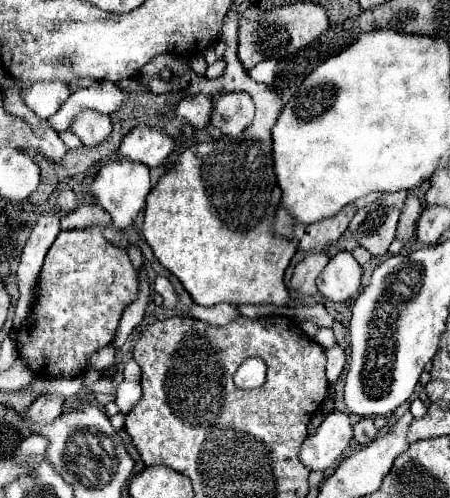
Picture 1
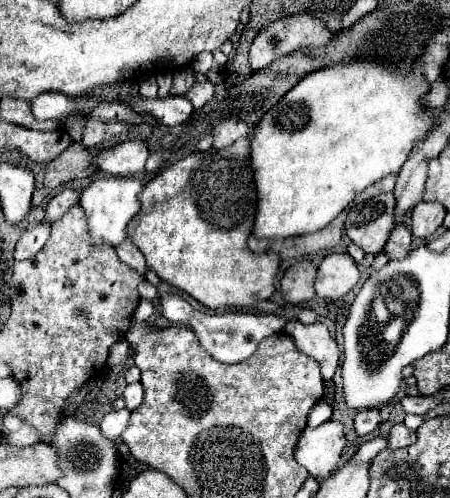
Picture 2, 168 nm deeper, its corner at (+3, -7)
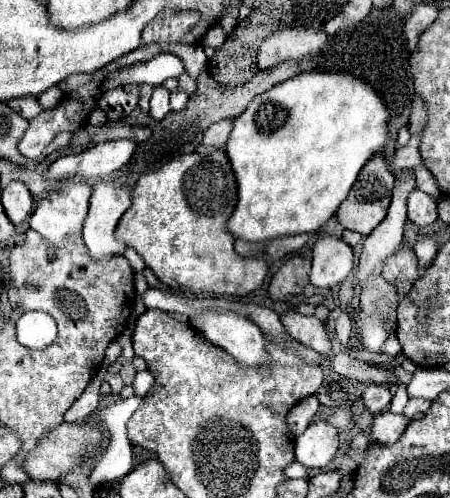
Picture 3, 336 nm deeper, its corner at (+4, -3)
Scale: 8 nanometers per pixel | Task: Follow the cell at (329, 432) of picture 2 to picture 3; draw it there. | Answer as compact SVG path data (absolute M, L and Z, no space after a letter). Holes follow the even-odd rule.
M318 420L296 438L296 460L310 470L322 470L336 456L338 446L338 430L326 420Z

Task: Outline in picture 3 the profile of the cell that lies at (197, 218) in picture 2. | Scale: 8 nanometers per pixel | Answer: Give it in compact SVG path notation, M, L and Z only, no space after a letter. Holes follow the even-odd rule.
M216 150L210 156L182 154L172 158L160 170L142 174L134 186L134 198L128 212L116 226L116 238L126 246L132 246L154 270L160 282L170 288L184 288L192 294L226 294L248 296L258 290L268 274L268 264L262 258L244 258L234 252L234 236L228 232L226 222L232 216L238 202L238 184L226 152Z

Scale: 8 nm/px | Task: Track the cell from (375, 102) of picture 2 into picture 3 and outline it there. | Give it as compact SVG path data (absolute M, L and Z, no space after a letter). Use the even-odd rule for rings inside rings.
M304 72L304 74L298 74L286 82L270 88L268 92L256 96L250 102L250 106L234 120L234 130L226 144L226 154L232 162L232 168L234 168L234 174L238 180L238 206L232 214L232 218L228 220L228 230L232 232L232 236L242 238L246 242L264 242L264 240L272 240L278 236L292 236L292 234L320 230L336 214L340 204L346 200L354 180L358 178L358 174L362 172L366 162L370 162L376 154L384 156L384 150L390 142L388 122L390 122L390 112L388 112L388 106L384 104L384 100L380 98L380 94L366 80L358 80L356 76L350 76L348 72Z

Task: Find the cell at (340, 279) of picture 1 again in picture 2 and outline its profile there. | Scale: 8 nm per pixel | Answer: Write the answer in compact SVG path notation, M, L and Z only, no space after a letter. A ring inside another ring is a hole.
M327 254L319 264L315 292L321 298L337 300L345 296L359 280L359 270L349 254Z

